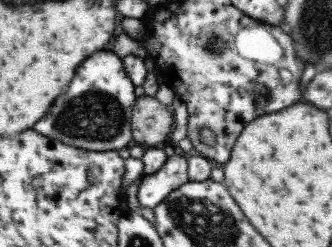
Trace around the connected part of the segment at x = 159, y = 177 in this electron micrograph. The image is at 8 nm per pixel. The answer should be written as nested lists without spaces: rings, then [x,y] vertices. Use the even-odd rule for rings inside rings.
[[[172,149],[160,171],[143,177],[138,193],[142,207],[156,208],[173,190],[185,185],[190,180],[188,163],[185,155]]]

